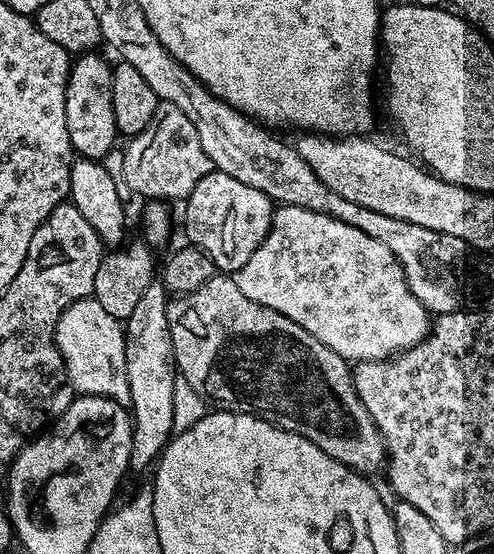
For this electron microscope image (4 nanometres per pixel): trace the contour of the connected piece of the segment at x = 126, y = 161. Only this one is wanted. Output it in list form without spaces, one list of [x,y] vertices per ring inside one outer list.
[[[159,102],[148,129],[127,143],[130,144],[122,155],[120,179],[127,192],[130,190],[134,195],[143,195],[146,201],[184,201],[192,189],[196,189],[196,181],[212,170],[208,153],[204,153],[192,121],[188,121],[184,112],[171,103]]]

